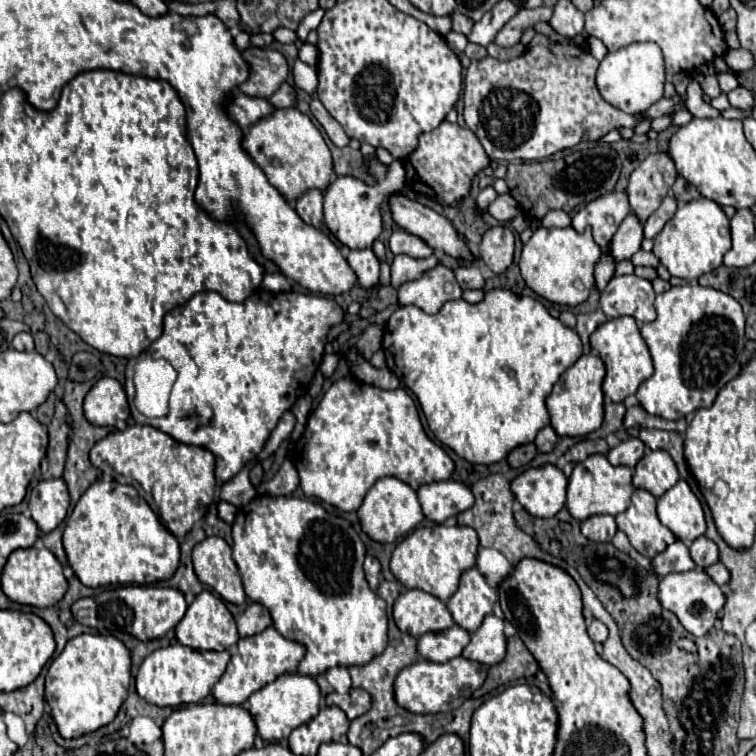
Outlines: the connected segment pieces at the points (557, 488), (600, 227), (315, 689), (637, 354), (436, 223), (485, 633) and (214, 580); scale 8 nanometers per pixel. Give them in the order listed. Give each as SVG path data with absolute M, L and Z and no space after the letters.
M553 464L529 468L511 482L515 498L531 516L539 518L553 518L565 506L565 488L567 478Z
M611 192L607 196L591 200L585 208L581 208L573 216L573 228L577 232L583 232L585 226L591 226L595 242L601 248L605 248L607 242L617 232L623 218L629 214L631 214L631 208L627 202L627 194L625 192Z
M295 672L295 674L281 674L277 680L257 690L249 698L249 712L255 718L259 736L263 740L273 742L273 740L287 738L291 730L315 718L315 714L319 714L319 704L321 704L321 690L315 678Z
M619 316L603 322L593 334L591 334L591 348L597 350L599 358L607 366L607 376L603 380L603 392L613 402L623 402L629 394L635 394L639 384L647 380L653 374L653 362L647 350L645 340L639 334L637 322L631 316Z
M403 194L389 196L389 208L393 220L407 232L423 238L431 248L439 248L455 258L473 258L465 240L457 234L455 226L435 210L409 200Z
M489 614L477 632L471 634L471 642L465 646L463 656L487 666L499 664L505 658L507 636L503 632L505 622Z
M211 536L211 538L205 538L203 542L199 542L193 548L193 566L195 566L197 578L201 582L209 584L225 602L243 604L247 600L247 594L245 594L245 588L243 588L243 580L241 580L239 568L235 564L233 556L231 556L231 546L223 538Z

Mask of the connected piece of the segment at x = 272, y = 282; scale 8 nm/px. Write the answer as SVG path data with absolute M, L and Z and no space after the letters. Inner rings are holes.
M275 272L275 274L265 274L263 288L279 292L279 290L291 290L291 284L289 284L289 280L281 272Z

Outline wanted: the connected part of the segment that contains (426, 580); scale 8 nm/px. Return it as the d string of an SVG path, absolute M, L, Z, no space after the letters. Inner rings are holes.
M419 526L409 536L405 536L405 540L399 542L393 550L391 572L405 588L419 588L447 602L451 594L457 590L461 574L475 566L477 548L477 534L469 526Z

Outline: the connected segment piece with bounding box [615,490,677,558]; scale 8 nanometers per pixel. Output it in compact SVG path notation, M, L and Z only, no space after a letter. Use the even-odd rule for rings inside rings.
M635 490L629 508L617 514L615 522L617 528L627 534L631 546L649 558L665 552L665 548L677 540L677 536L659 522L657 500L653 494L647 494L647 490Z

